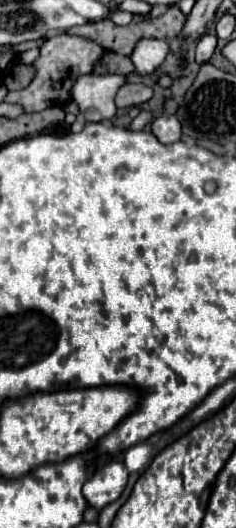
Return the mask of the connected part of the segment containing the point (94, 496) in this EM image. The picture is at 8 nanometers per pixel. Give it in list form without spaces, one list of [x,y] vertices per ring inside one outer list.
[[[108,460],[96,466],[96,470],[88,476],[82,494],[92,508],[102,510],[104,506],[120,498],[128,478],[129,472],[122,460]]]

